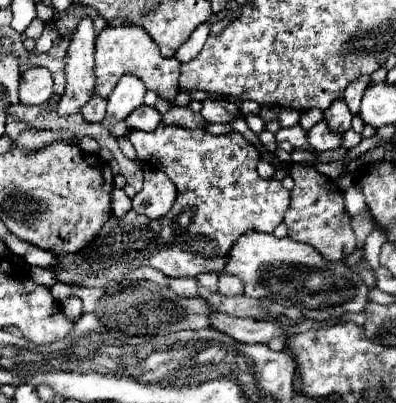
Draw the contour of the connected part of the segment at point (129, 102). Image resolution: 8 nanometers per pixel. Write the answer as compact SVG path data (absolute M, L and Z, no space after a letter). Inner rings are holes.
M122 76L112 96L108 98L108 108L102 126L110 130L114 124L126 120L138 106L142 106L144 94L146 94L146 86L142 84L142 80L134 76Z

